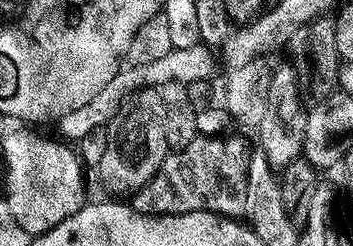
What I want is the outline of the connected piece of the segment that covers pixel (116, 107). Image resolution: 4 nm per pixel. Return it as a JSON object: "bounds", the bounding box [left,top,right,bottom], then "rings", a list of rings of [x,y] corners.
{"bounds":[59,42,207,142],"rings":[[[198,42],[186,49],[173,48],[171,54],[167,54],[167,58],[159,58],[155,62],[143,62],[118,68],[115,78],[111,78],[111,82],[107,82],[107,86],[103,86],[103,90],[99,90],[99,94],[95,94],[95,98],[91,98],[91,102],[85,103],[83,106],[79,106],[79,110],[71,110],[71,114],[61,117],[59,127],[61,127],[62,134],[60,133],[60,135],[70,141],[79,142],[97,128],[105,128],[109,121],[121,111],[122,104],[140,88],[160,90],[163,85],[172,80],[184,85],[195,82],[205,72],[203,71],[205,51],[207,51],[206,45]]]}

